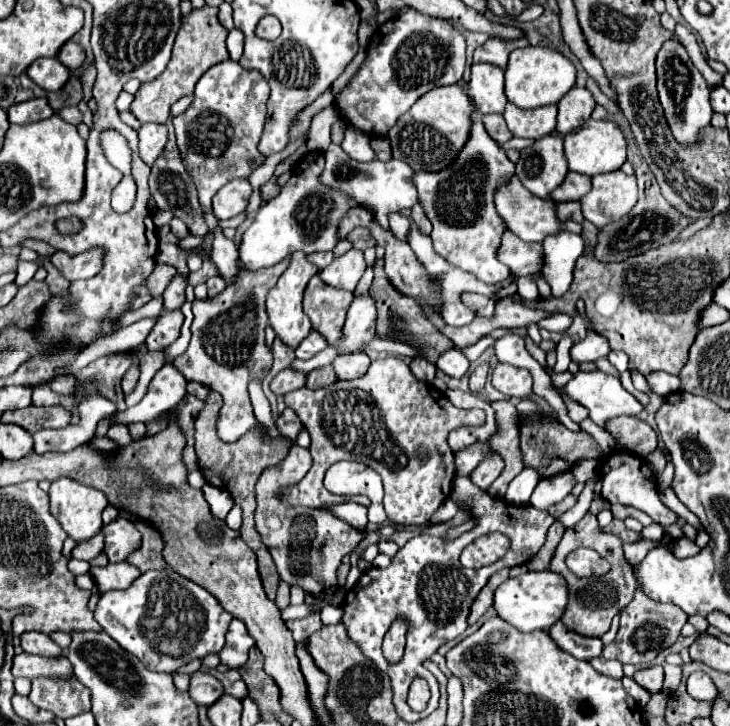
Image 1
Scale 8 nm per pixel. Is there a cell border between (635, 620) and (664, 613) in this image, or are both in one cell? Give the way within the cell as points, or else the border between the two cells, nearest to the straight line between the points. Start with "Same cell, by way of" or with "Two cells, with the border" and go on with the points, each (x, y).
Same cell, by way of (649, 616)

